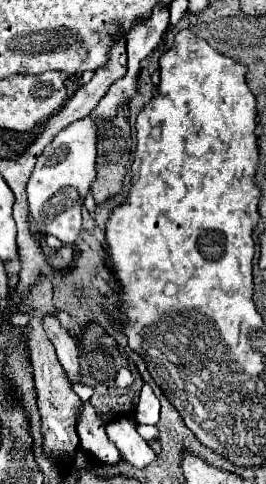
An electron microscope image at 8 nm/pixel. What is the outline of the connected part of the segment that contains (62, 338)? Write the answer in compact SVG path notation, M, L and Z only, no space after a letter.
M45 316L43 326L45 326L45 332L47 332L49 340L51 340L53 346L55 346L55 352L57 352L59 364L63 366L63 370L65 370L69 382L73 382L73 384L81 384L79 350L77 350L75 338L69 336L67 330L63 330L61 324L59 324L59 320L53 318L53 316Z

